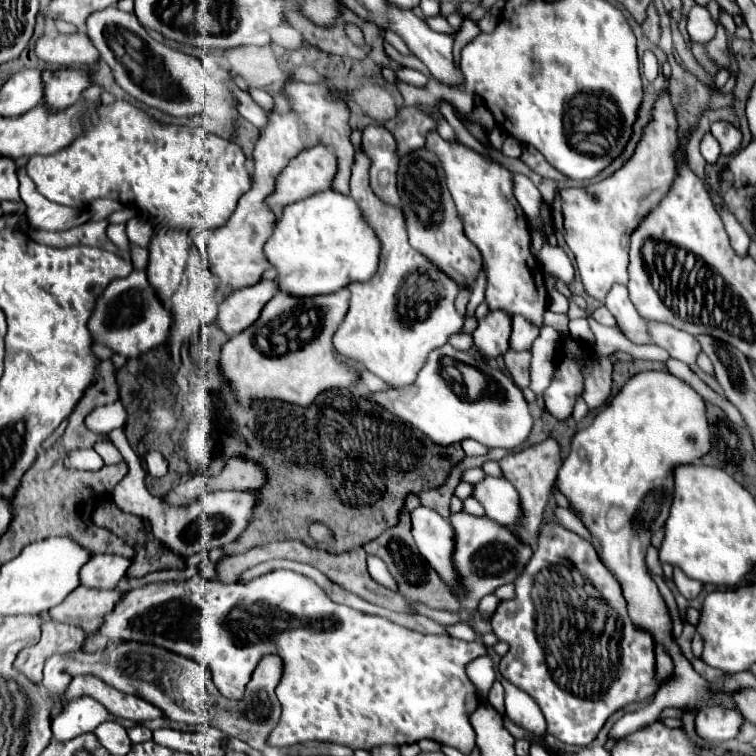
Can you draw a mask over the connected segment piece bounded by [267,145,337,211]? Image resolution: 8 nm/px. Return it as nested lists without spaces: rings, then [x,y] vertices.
[[[317,145],[317,147],[311,147],[303,153],[299,153],[295,159],[289,161],[287,169],[279,175],[279,181],[277,181],[277,189],[275,193],[271,195],[271,199],[267,199],[267,203],[279,211],[299,199],[305,199],[309,195],[315,195],[315,193],[321,193],[321,191],[327,191],[327,189],[333,189],[333,179],[337,175],[337,155],[325,147],[325,145]]]

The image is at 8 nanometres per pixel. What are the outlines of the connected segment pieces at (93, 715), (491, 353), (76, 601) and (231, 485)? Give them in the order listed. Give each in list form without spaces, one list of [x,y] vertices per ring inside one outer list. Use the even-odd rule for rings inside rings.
[[[83,695],[77,699],[71,699],[61,715],[53,719],[53,739],[57,741],[69,741],[77,735],[91,733],[97,725],[105,721],[115,721],[127,725],[127,721],[115,719],[99,701]]]
[[[497,309],[489,311],[483,319],[479,319],[479,327],[473,333],[475,347],[485,357],[499,357],[509,349],[511,337],[511,315],[507,311]]]
[[[77,587],[61,605],[47,613],[47,619],[67,625],[77,625],[91,633],[99,631],[107,614],[113,611],[121,599],[121,591],[95,591],[89,587]]]
[[[233,457],[217,477],[207,477],[207,491],[259,491],[265,483],[265,471],[253,461]]]

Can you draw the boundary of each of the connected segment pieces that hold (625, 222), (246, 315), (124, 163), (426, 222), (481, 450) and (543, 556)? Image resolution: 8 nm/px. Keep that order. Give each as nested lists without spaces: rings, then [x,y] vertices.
[[[663,91],[655,109],[653,121],[645,129],[635,155],[605,181],[579,187],[561,189],[557,193],[555,209],[563,217],[563,237],[575,255],[577,271],[581,275],[587,295],[605,301],[605,295],[615,283],[625,285],[629,265],[629,237],[641,219],[663,199],[675,179],[673,151],[679,143],[675,111],[669,93]]]
[[[261,279],[257,285],[239,289],[221,301],[219,317],[215,321],[229,337],[233,337],[259,319],[263,307],[275,293],[275,281],[269,279]]]
[[[117,101],[113,105],[103,105],[99,103],[95,107],[94,111],[88,111],[85,119],[85,133],[78,137],[71,143],[71,145],[65,147],[63,151],[55,153],[55,155],[33,155],[29,159],[29,177],[33,179],[37,191],[53,201],[53,203],[59,203],[59,205],[67,205],[67,207],[81,207],[81,203],[91,203],[95,201],[97,197],[109,197],[109,199],[115,199],[115,201],[121,201],[121,203],[135,203],[137,209],[145,211],[147,217],[151,217],[151,223],[155,227],[163,225],[163,227],[175,227],[175,229],[215,229],[215,227],[221,227],[223,223],[227,223],[227,219],[233,215],[235,207],[237,207],[237,201],[243,193],[249,191],[251,187],[251,175],[249,171],[245,169],[245,155],[243,151],[239,149],[239,145],[227,141],[227,139],[221,139],[213,133],[207,133],[203,129],[191,129],[191,127],[177,127],[177,125],[163,125],[163,123],[157,123],[155,119],[151,119],[147,113],[143,113],[141,109],[133,107],[131,103],[127,101]]]
[[[427,147],[417,149],[401,157],[397,171],[397,187],[401,197],[401,209],[407,219],[409,243],[421,251],[431,263],[445,271],[457,285],[473,285],[477,273],[483,267],[479,249],[463,235],[463,223],[455,211],[455,203],[445,185],[445,171],[433,151]]]
[[[471,439],[463,441],[461,447],[463,447],[465,455],[475,455],[475,457],[479,457],[479,455],[487,455],[487,453],[489,453],[489,449],[487,449],[485,445],[481,445],[481,443],[477,443],[477,441],[471,441]]]
[[[549,523],[541,529],[539,533],[539,539],[537,539],[537,549],[529,561],[529,565],[525,567],[525,571],[521,573],[521,577],[515,581],[515,587],[517,587],[517,597],[513,601],[501,601],[501,605],[497,607],[493,619],[491,619],[491,625],[493,625],[493,631],[495,635],[501,639],[501,641],[507,641],[509,643],[509,651],[507,655],[501,659],[499,663],[499,673],[509,681],[513,683],[515,687],[523,689],[527,695],[531,695],[535,699],[535,703],[539,705],[541,713],[545,715],[547,719],[547,731],[551,735],[555,735],[557,739],[561,739],[563,743],[567,745],[577,745],[577,747],[585,747],[589,745],[597,733],[601,731],[601,727],[605,725],[607,717],[613,715],[617,709],[625,707],[627,703],[635,703],[635,701],[643,701],[645,697],[653,697],[657,693],[657,681],[655,681],[655,653],[653,653],[653,637],[635,627],[635,623],[631,623],[629,615],[627,615],[627,603],[623,599],[623,593],[621,593],[621,587],[619,583],[611,577],[611,573],[605,569],[605,565],[601,563],[601,559],[597,557],[595,549],[591,547],[591,543],[587,543],[585,539],[581,539],[579,535],[571,533],[569,529],[561,527],[559,523]]]

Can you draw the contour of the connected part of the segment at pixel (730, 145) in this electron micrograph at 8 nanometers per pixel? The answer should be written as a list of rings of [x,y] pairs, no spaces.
[[[725,121],[711,123],[711,133],[721,145],[721,155],[733,155],[741,145],[741,131]]]

